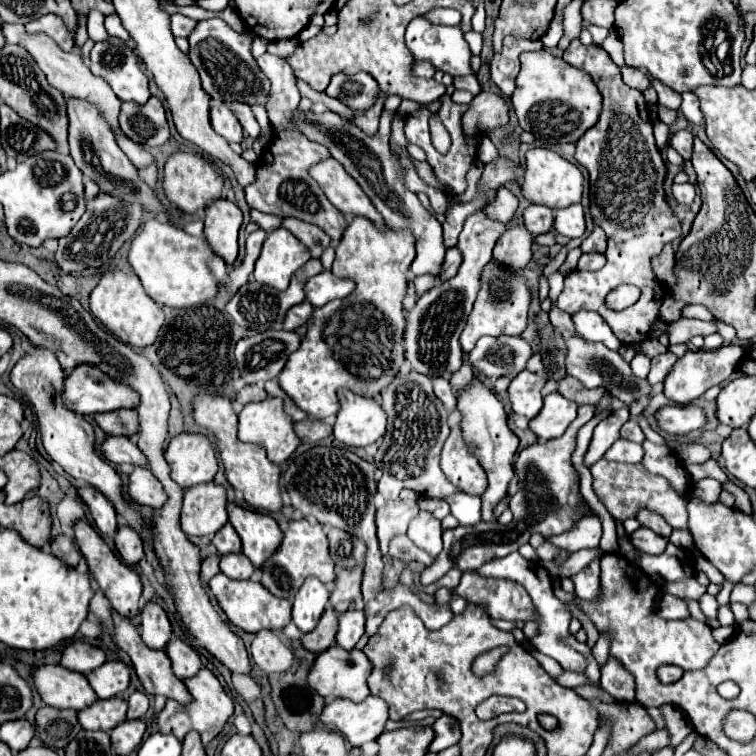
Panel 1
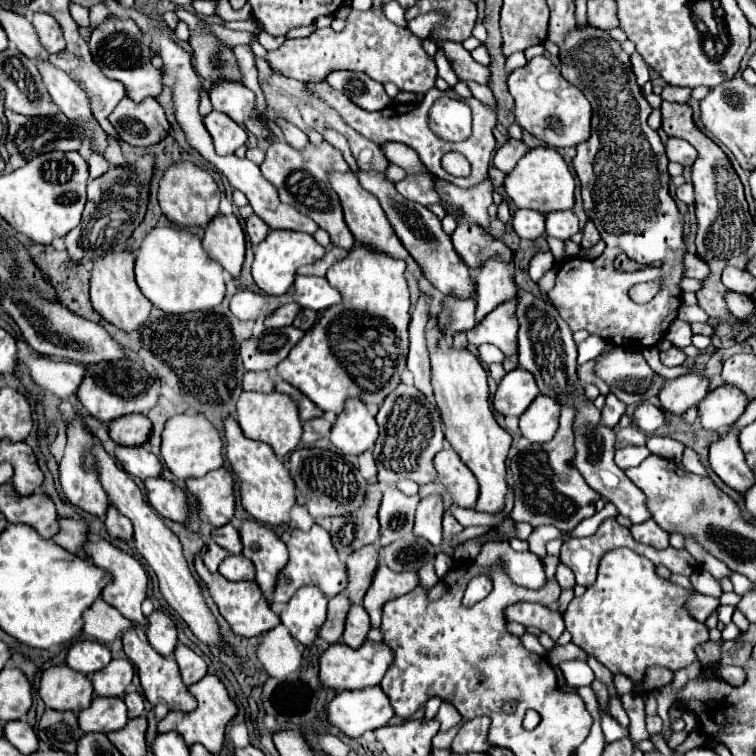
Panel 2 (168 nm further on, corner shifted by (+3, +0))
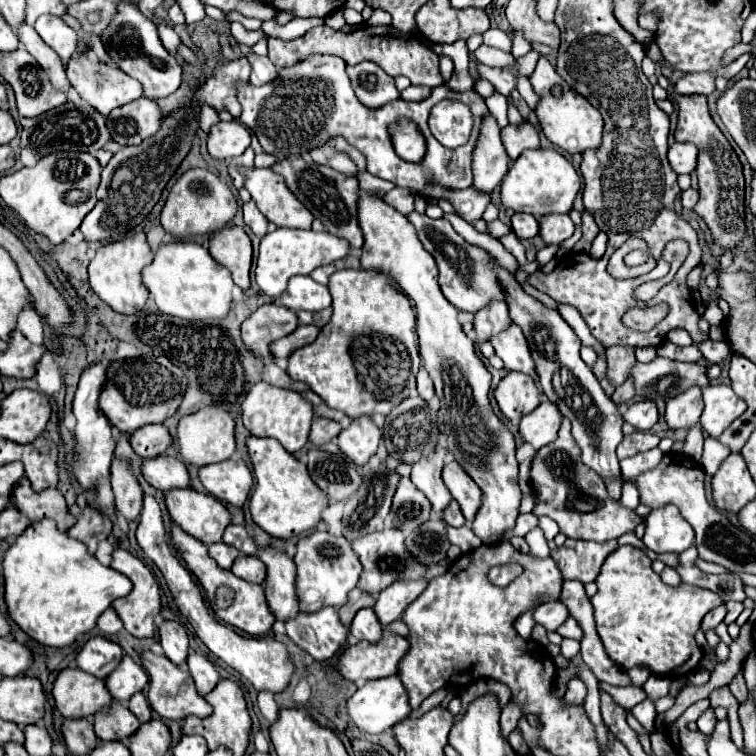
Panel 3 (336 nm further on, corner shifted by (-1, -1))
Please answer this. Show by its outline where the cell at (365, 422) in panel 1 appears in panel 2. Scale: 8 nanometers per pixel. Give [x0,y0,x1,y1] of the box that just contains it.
[331,399,379,455]

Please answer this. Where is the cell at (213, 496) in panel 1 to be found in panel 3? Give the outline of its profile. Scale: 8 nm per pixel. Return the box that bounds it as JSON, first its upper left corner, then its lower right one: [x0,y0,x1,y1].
[199,458,253,506]

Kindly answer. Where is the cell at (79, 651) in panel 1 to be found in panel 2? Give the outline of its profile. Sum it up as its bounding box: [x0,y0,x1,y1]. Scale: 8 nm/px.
[67,641,111,675]

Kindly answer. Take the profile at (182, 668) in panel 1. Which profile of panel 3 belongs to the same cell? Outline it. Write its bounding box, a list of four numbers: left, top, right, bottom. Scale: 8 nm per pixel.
[187,654,219,696]

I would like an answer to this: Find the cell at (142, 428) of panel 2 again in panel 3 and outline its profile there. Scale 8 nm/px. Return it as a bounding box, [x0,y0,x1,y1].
[129,424,171,458]

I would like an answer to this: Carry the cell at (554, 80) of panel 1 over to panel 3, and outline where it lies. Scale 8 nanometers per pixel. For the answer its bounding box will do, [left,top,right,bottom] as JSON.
[529,56,603,154]

